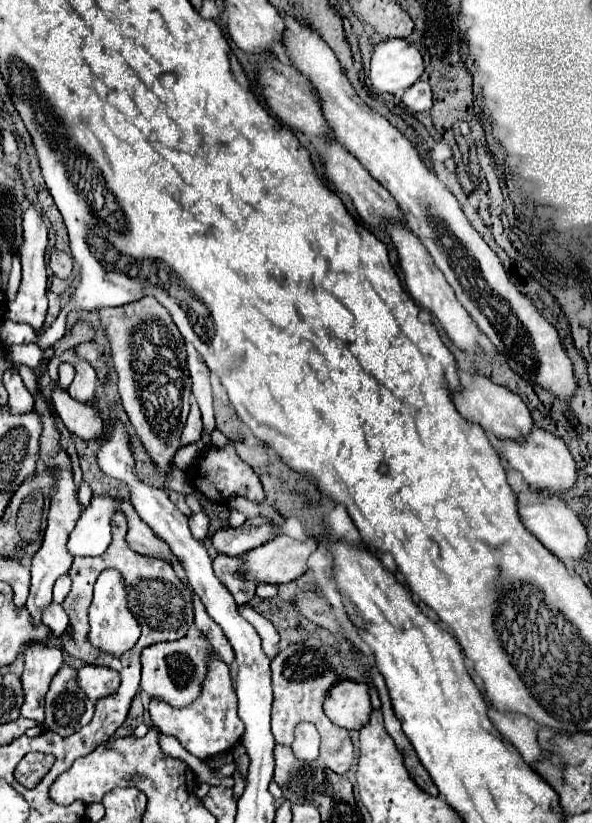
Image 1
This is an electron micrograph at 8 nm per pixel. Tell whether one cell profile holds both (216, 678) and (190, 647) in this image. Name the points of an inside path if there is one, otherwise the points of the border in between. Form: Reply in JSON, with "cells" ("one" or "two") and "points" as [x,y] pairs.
{"cells":"two","points":[[152,697],[159,698],[174,708],[193,704],[202,691],[202,684],[207,674],[206,662],[212,650]]}

